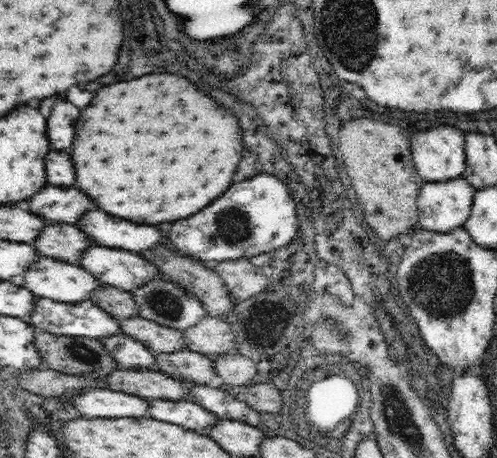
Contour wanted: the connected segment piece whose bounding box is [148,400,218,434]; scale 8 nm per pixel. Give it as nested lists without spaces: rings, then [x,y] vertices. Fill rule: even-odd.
[[[154,400],[154,402],[150,402],[148,412],[156,420],[186,426],[200,434],[202,434],[202,430],[206,430],[208,426],[214,426],[214,422],[218,422],[218,418],[214,414],[210,414],[208,410],[204,410],[202,406],[192,404],[192,402],[182,402],[182,400],[180,402]]]

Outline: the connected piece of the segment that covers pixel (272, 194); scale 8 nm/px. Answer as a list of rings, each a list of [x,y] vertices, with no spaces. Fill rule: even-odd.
[[[258,174],[250,180],[232,184],[226,194],[216,198],[210,206],[190,218],[174,222],[170,240],[186,256],[213,263],[225,260],[270,256],[276,249],[286,246],[298,234],[298,215],[288,188],[270,174]]]

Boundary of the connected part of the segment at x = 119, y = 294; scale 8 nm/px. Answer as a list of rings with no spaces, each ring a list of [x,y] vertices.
[[[108,285],[92,292],[92,302],[110,313],[117,321],[139,316],[138,305],[134,301],[131,291],[123,291]]]

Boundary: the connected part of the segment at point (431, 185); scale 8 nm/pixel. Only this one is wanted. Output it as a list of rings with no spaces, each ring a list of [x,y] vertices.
[[[463,177],[424,183],[417,198],[420,226],[439,233],[463,227],[476,191]]]

